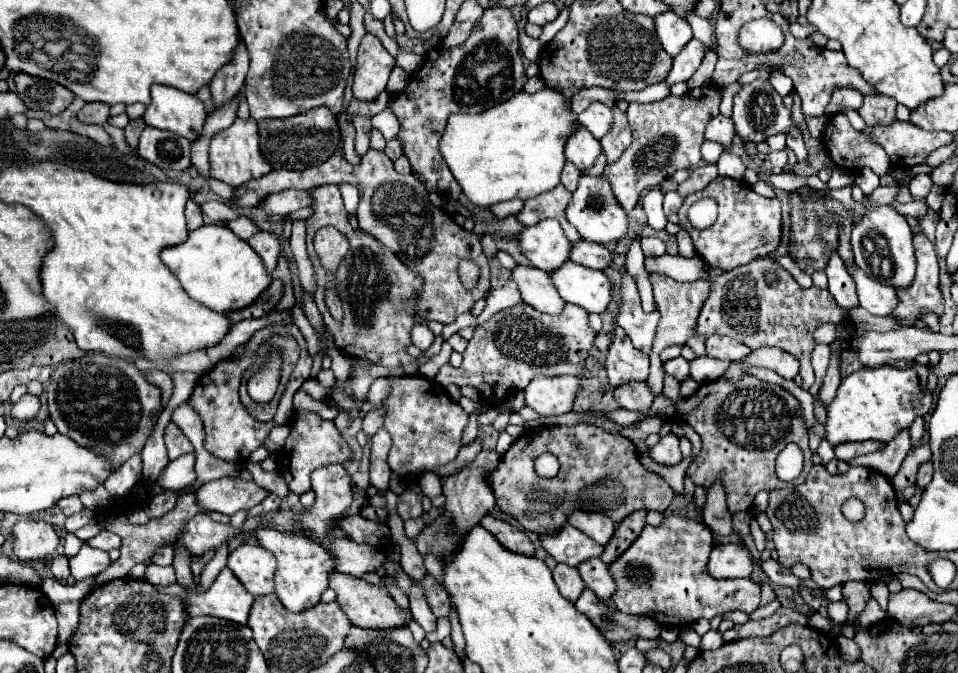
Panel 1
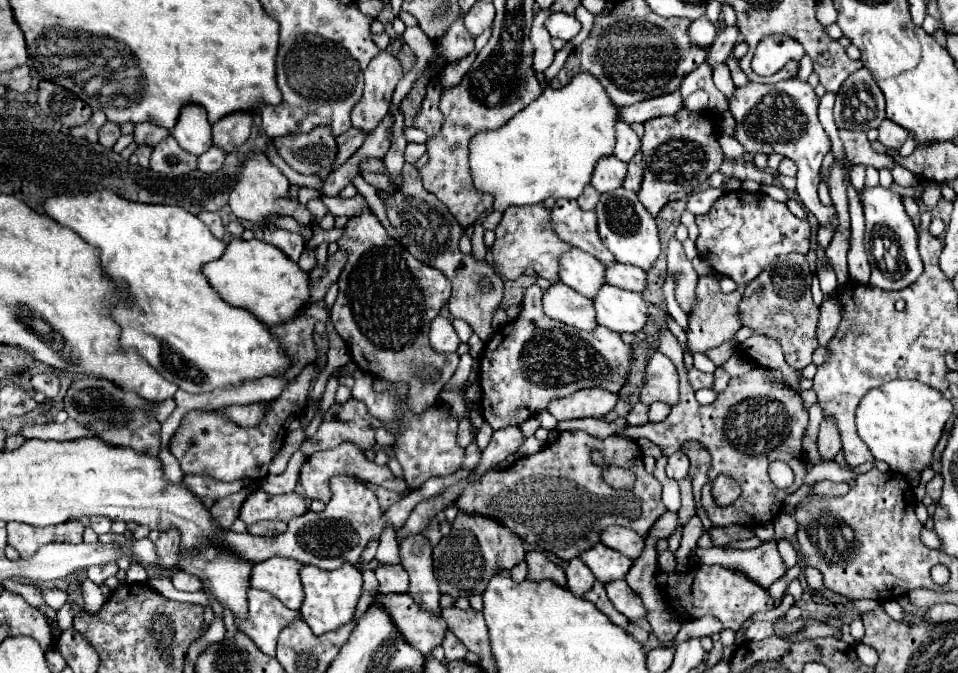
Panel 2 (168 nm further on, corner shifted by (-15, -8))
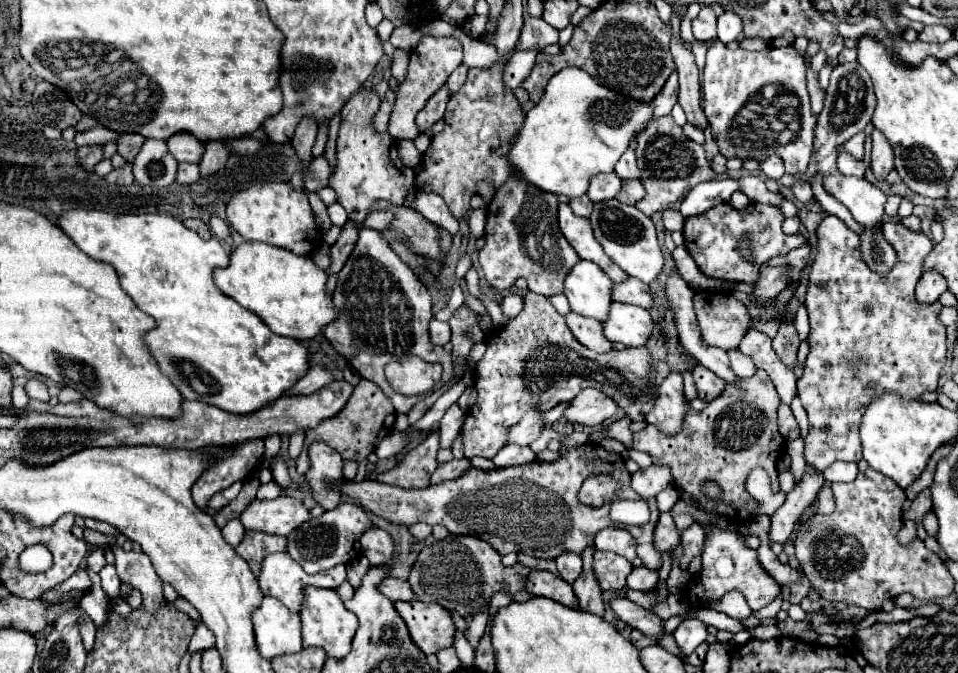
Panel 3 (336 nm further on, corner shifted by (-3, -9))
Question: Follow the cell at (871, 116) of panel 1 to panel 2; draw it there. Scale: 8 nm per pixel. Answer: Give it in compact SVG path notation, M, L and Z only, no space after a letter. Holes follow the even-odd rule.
M884 120L882 124L880 124L880 128L878 128L878 132L880 132L880 144L884 146L884 148L892 148L892 150L900 150L900 146L906 142L906 138L908 138L908 132L904 130L904 128L900 128L900 126L896 126L892 120Z

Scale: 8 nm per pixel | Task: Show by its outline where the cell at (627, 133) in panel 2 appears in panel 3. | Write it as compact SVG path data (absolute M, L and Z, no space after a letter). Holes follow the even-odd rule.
M628 147L624 151L624 155L616 163L616 169L614 171L618 173L620 179L638 179L640 177L640 171L636 167L636 157L634 157L634 149L632 147Z

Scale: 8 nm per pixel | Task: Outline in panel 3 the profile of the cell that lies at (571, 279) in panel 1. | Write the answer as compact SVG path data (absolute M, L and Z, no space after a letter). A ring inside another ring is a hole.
M610 303L608 319L602 321L604 337L612 343L624 343L626 347L642 347L654 329L650 313L638 305Z

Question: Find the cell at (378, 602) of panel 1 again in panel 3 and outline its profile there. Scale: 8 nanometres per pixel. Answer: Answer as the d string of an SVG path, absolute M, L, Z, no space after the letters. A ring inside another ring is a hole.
M418 599L414 601L396 601L396 611L404 619L412 641L418 645L418 649L426 655L436 653L444 647L452 645L454 637L454 623L448 611L444 607L432 603L422 603Z

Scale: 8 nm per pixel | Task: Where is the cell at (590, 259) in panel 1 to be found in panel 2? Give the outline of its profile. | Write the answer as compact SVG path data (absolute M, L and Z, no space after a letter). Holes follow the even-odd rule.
M618 262L606 268L606 280L608 284L616 288L624 288L624 290L638 292L638 294L642 294L648 284L644 270L630 266L630 264L618 264Z

